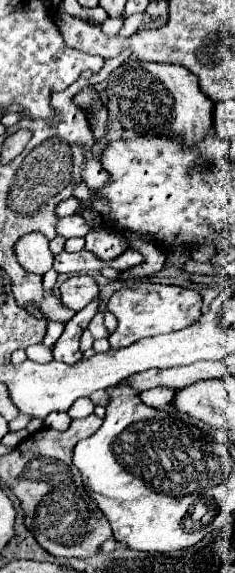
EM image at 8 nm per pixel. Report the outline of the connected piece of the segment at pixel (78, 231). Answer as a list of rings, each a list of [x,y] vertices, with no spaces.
[[[72,215],[72,221],[68,222],[58,222],[57,224],[57,235],[63,236],[66,239],[74,237],[84,237],[91,227],[83,219],[81,215]]]

